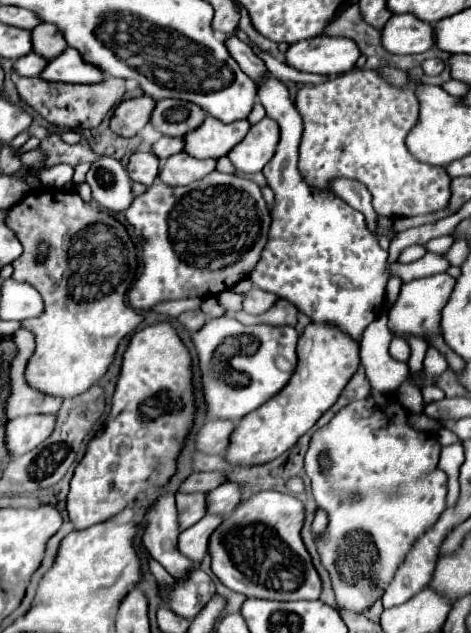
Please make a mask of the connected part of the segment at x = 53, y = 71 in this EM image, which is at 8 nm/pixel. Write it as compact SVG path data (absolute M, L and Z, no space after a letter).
M64 49L56 59L50 59L44 71L40 73L44 81L56 81L56 83L96 83L102 81L104 73L100 69L94 69L94 65L86 65L76 49Z

